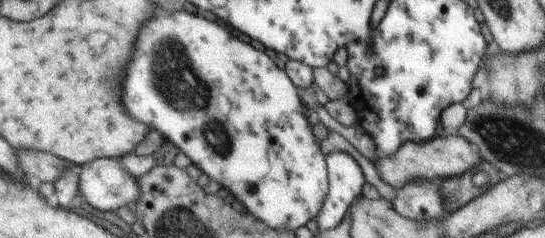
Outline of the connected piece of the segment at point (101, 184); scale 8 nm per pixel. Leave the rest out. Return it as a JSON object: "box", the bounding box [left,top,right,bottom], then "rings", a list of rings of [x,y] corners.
{"box":[77,159,137,211],"rings":[[[93,159],[77,172],[77,188],[82,200],[100,211],[111,211],[134,204],[137,187],[133,176],[117,161]]]}

